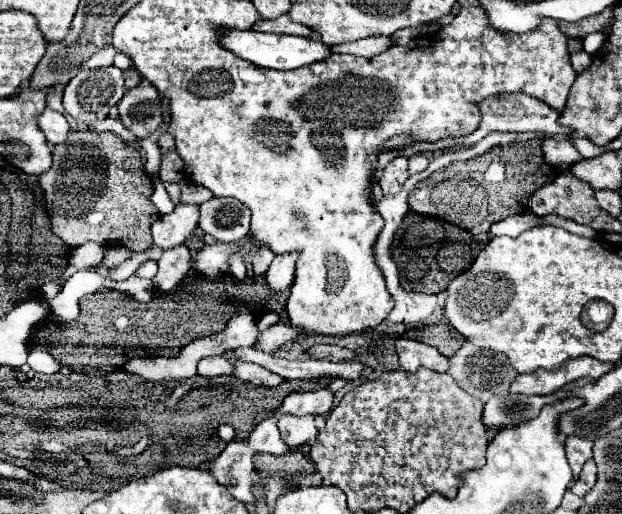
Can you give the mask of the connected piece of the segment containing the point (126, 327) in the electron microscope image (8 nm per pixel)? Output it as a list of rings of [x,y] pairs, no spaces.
[[[192,272],[190,290],[188,286],[178,286],[170,292],[154,290],[154,298],[148,304],[138,304],[114,288],[100,288],[98,292],[80,298],[80,316],[76,320],[56,324],[54,332],[53,323],[48,319],[34,326],[29,344],[41,347],[48,338],[50,344],[47,347],[64,366],[70,366],[74,372],[82,372],[86,376],[106,376],[112,370],[122,368],[122,364],[134,356],[158,354],[158,348],[180,350],[196,338],[204,338],[222,330],[232,316],[232,310],[228,310],[226,304],[218,302],[218,298],[224,294],[248,302],[258,318],[262,316],[258,312],[264,312],[262,308],[268,308],[272,312],[280,312],[282,320],[288,320],[288,290],[282,294],[272,292],[264,276],[254,276],[254,280],[246,278],[244,282],[238,282],[234,276],[226,276],[220,282],[210,282],[202,274]]]

